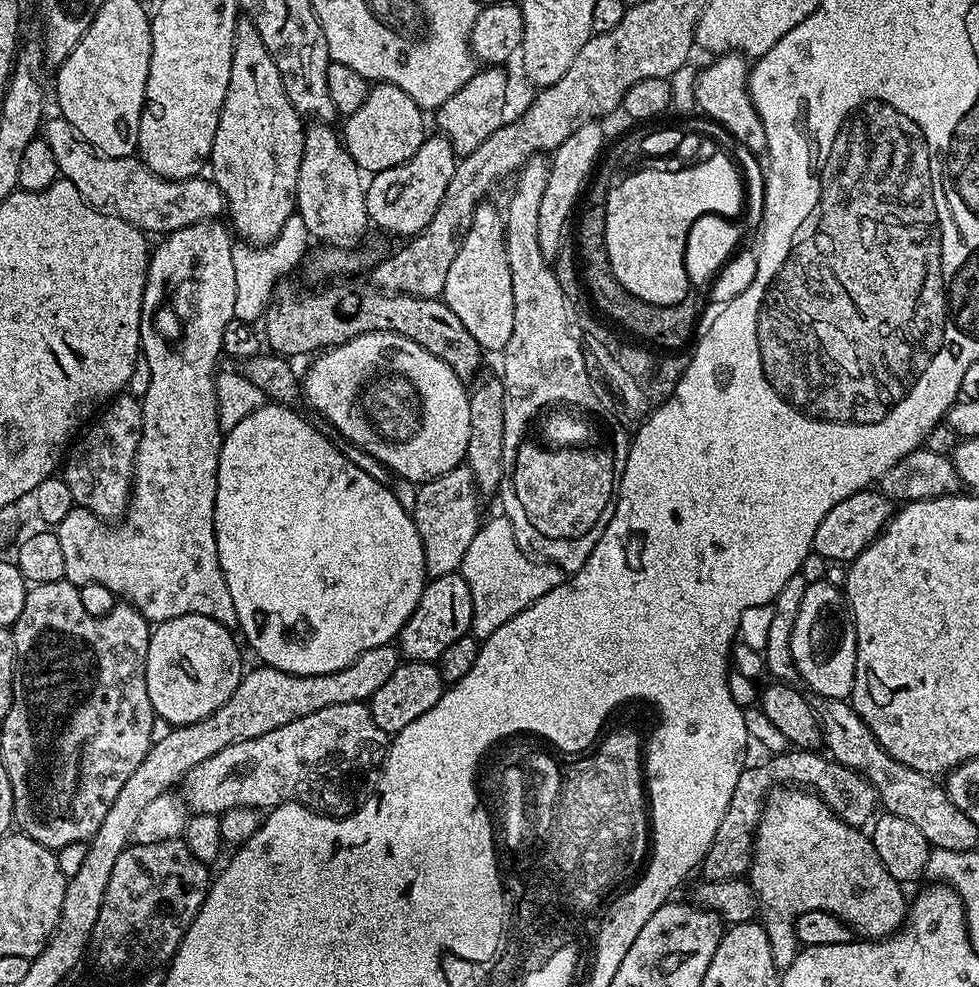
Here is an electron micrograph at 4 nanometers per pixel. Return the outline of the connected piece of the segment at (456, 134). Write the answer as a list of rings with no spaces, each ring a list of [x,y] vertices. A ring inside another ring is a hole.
[[[500,66],[481,67],[470,82],[462,86],[462,90],[450,94],[450,98],[435,109],[439,135],[447,138],[457,157],[474,154],[474,150],[478,150],[478,146],[482,146],[482,142],[486,142],[486,138],[506,122],[504,107],[508,104],[508,76],[504,71]]]

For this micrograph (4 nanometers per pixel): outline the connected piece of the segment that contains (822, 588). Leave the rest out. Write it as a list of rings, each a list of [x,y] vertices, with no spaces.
[[[827,579],[809,583],[806,594],[802,594],[802,606],[798,606],[798,618],[794,622],[792,635],[792,662],[796,665],[796,676],[804,679],[816,691],[817,697],[848,700],[856,677],[856,627],[847,595],[837,585],[836,589],[828,583]]]

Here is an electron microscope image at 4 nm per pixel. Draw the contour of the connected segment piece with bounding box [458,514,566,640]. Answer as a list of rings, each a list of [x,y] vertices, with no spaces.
[[[498,517],[481,525],[475,534],[459,572],[470,586],[472,620],[471,633],[476,639],[483,640],[494,634],[499,626],[504,626],[510,618],[521,613],[526,606],[532,605],[542,595],[549,593],[566,579],[564,569],[545,560],[534,559],[529,553],[524,554],[519,546],[519,539],[513,533],[513,524],[508,517]]]

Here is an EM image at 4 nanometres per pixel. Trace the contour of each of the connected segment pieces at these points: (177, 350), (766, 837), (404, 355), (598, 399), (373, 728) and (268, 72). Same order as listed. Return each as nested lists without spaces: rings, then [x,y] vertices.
[[[203,220],[194,226],[186,226],[177,232],[167,233],[160,245],[151,249],[148,257],[148,277],[144,283],[144,301],[140,311],[140,351],[143,363],[150,366],[150,386],[140,400],[142,406],[142,430],[135,458],[132,459],[132,499],[128,501],[128,510],[119,522],[101,520],[93,512],[74,506],[54,531],[58,543],[62,545],[62,559],[66,562],[64,579],[74,585],[101,584],[106,586],[117,598],[123,598],[133,608],[145,616],[150,622],[159,622],[178,618],[186,614],[202,614],[212,616],[214,622],[235,629],[238,625],[238,614],[234,610],[234,598],[230,598],[230,590],[226,586],[226,578],[222,566],[218,562],[218,546],[214,530],[214,510],[216,509],[216,483],[218,482],[218,458],[220,457],[220,441],[222,433],[218,426],[218,410],[216,409],[216,359],[222,356],[222,330],[235,317],[235,270],[231,257],[234,236],[227,227],[223,228],[220,220]]]
[[[795,786],[777,787],[775,790],[769,791],[768,799],[764,801],[764,812],[760,815],[760,825],[756,828],[756,842],[752,853],[750,883],[752,885],[752,891],[756,894],[759,907],[762,909],[762,916],[765,916],[762,923],[766,934],[770,938],[770,954],[774,958],[774,966],[777,970],[788,968],[790,962],[794,962],[798,951],[795,923],[797,916],[801,916],[804,912],[809,912],[810,910],[829,912],[848,923],[849,929],[856,931],[857,928],[861,932],[859,934],[861,937],[883,938],[885,936],[891,936],[903,924],[904,917],[908,915],[910,907],[909,897],[904,897],[905,889],[902,887],[900,881],[890,878],[890,870],[886,870],[886,866],[882,866],[882,858],[878,858],[878,850],[874,850],[871,835],[859,827],[847,824],[845,820],[838,819],[819,796],[813,794],[811,791]]]
[[[367,332],[361,336],[350,338],[344,344],[337,344],[321,351],[313,360],[316,361],[309,366],[308,373],[302,376],[303,399],[308,399],[309,406],[317,408],[341,432],[339,435],[343,439],[348,440],[354,447],[361,447],[367,454],[373,455],[393,474],[401,476],[404,480],[423,482],[436,479],[465,463],[470,442],[469,389],[466,387],[465,381],[460,380],[458,374],[454,374],[454,370],[450,370],[450,366],[446,366],[446,362],[442,362],[442,358],[434,358],[434,354],[430,354],[430,350],[422,350],[422,346],[418,346],[418,342],[410,342],[410,338],[402,338],[402,334],[397,332]]]
[[[543,155],[531,156],[520,171],[515,173],[516,185],[508,200],[508,209],[502,215],[506,235],[505,248],[508,251],[509,266],[514,294],[514,327],[508,344],[502,351],[503,382],[502,412],[505,428],[502,437],[502,472],[515,469],[508,464],[514,458],[514,446],[525,439],[528,418],[545,408],[567,404],[576,408],[582,406],[598,412],[607,425],[617,423],[616,403],[612,394],[597,382],[592,373],[581,339],[574,336],[570,324],[567,296],[558,285],[550,261],[542,254],[538,241],[538,210],[542,193],[546,191],[549,161]]]
[[[350,702],[346,706],[326,706],[326,710],[318,710],[314,714],[306,714],[306,718],[278,726],[278,730],[270,730],[270,734],[262,734],[246,742],[234,742],[226,746],[226,750],[218,750],[214,758],[198,762],[198,766],[194,766],[194,770],[190,770],[186,777],[186,803],[193,813],[223,814],[238,806],[271,810],[280,804],[289,803],[293,794],[301,791],[304,786],[300,784],[306,783],[311,776],[318,775],[320,768],[328,768],[331,764],[336,768],[368,768],[375,760],[377,763],[381,759],[389,743],[389,733],[378,730],[367,703]]]
[[[247,18],[237,19],[236,29],[234,30],[234,54],[230,58],[230,86],[226,86],[226,98],[222,102],[222,110],[218,118],[218,130],[214,134],[210,176],[211,179],[216,181],[216,185],[222,190],[222,194],[228,203],[226,216],[227,219],[232,219],[232,224],[230,223],[231,231],[243,243],[253,246],[267,246],[271,244],[272,240],[276,239],[279,232],[283,230],[286,220],[296,212],[296,183],[298,182],[298,170],[302,166],[302,146],[304,145],[305,127],[305,121],[300,113],[294,110],[290,98],[286,98],[286,86],[282,86],[282,74],[278,74],[278,66],[274,66],[274,58],[270,58],[270,50],[266,50],[266,42],[262,42],[262,38],[251,20]]]

